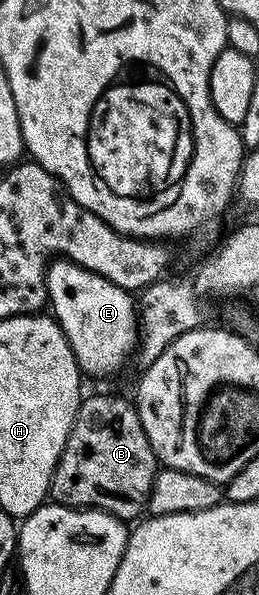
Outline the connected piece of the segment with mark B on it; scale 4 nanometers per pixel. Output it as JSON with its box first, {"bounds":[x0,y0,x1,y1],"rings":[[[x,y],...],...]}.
{"bounds":[50,394,158,519],"rings":[[[96,394],[81,401],[66,448],[56,465],[52,477],[50,498],[53,503],[73,508],[95,508],[105,510],[116,518],[139,519],[145,513],[152,485],[156,479],[158,463],[150,440],[142,428],[135,405],[124,398],[111,398],[108,394]]]}

